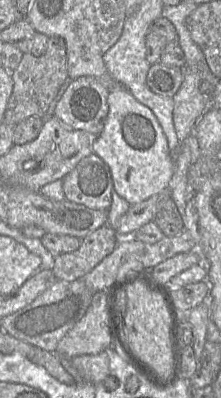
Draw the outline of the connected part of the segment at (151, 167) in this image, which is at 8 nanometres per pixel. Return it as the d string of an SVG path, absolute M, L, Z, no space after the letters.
M124 87L112 89L107 98L108 116L92 150L109 167L114 191L130 205L166 192L174 174L167 138L154 113Z

